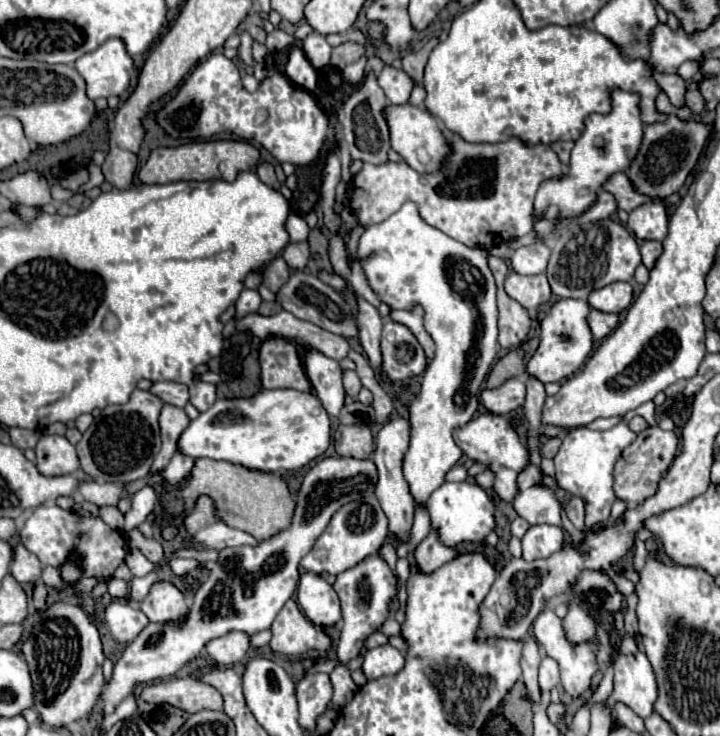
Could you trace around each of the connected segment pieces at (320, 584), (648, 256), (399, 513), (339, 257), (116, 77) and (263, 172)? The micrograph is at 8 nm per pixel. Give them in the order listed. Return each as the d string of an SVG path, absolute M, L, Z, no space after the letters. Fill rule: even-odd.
M304 572L298 580L296 602L304 614L318 626L334 626L340 620L340 600L332 584L318 574Z
M656 240L644 242L642 248L640 248L640 254L642 254L642 264L644 264L648 270L654 268L658 256L662 254L662 242L656 242Z
M394 418L388 424L384 424L380 428L380 432L376 434L376 448L372 452L372 462L378 468L378 484L376 484L376 498L382 504L382 510L390 522L388 530L390 530L390 540L406 540L408 538L408 530L412 526L412 518L414 518L414 508L412 508L412 496L410 496L410 488L402 476L402 460L408 448L408 438L410 438L410 426L408 420L404 418Z
M344 228L340 230L338 236L330 238L330 262L336 274L340 274L342 278L346 278L350 274L350 266L348 266L348 250L344 246Z
M110 38L94 52L78 58L76 70L86 80L88 96L92 100L108 98L114 94L120 96L130 86L134 60L126 52L126 44L122 40Z
M260 164L260 166L256 168L256 174L258 174L258 178L260 178L264 184L268 184L268 186L274 186L274 184L276 184L276 174L274 174L274 168L272 168L270 164Z

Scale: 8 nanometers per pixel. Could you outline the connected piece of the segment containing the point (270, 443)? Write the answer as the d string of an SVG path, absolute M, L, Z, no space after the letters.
M260 390L252 398L218 398L188 424L178 438L178 452L192 458L214 458L252 470L294 472L330 446L330 416L312 392Z

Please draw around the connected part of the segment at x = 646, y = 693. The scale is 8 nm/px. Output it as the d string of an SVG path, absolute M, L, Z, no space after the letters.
M644 652L618 656L614 664L614 692L606 700L612 708L614 702L624 702L640 718L654 712L654 702L658 698L656 676Z

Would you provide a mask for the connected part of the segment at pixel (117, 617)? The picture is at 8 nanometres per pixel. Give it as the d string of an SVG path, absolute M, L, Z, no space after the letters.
M114 600L104 610L104 624L118 642L132 642L148 624L144 612L130 608L124 600Z

